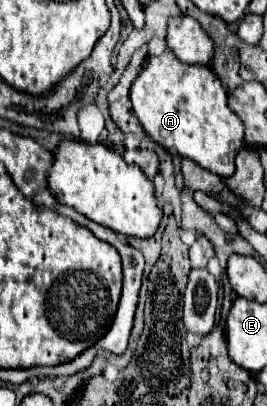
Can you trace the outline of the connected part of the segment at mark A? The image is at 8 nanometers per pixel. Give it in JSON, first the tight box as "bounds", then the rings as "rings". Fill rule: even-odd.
{"bounds":[130,51,244,179],"rings":[[[164,51],[158,57],[148,57],[146,67],[136,77],[130,87],[132,111],[142,123],[144,131],[162,147],[178,151],[180,157],[192,159],[200,167],[206,167],[214,175],[228,179],[234,175],[234,157],[244,147],[244,125],[242,119],[228,107],[226,103],[226,89],[222,87],[220,79],[212,73],[206,65],[184,65],[180,63],[170,51]]]}

